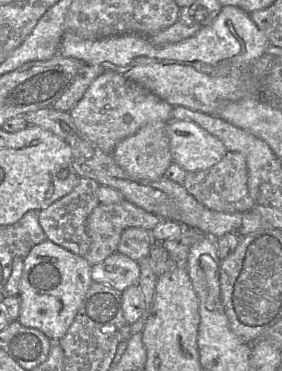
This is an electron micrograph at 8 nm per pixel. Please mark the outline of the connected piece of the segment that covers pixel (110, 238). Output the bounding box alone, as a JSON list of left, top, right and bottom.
[84,200,162,266]

